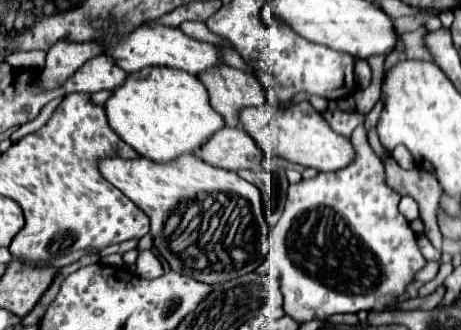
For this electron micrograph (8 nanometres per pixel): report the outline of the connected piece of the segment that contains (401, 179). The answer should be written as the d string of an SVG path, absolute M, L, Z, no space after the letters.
M387 155L387 161L385 161L385 171L387 171L387 183L401 195L401 197L405 197L405 195L411 195L417 203L419 203L419 211L421 211L421 219L423 219L423 223L425 223L425 231L427 231L427 237L429 237L429 241L437 247L437 249L441 249L441 243L443 243L443 235L441 235L441 231L439 231L439 223L437 223L437 211L439 211L439 201L441 201L441 195L443 195L443 189L441 189L441 185L439 185L439 181L433 177L433 175L429 175L429 173L423 173L421 169L409 169L409 171L405 171L405 169L401 169L393 159L389 159L389 155Z

